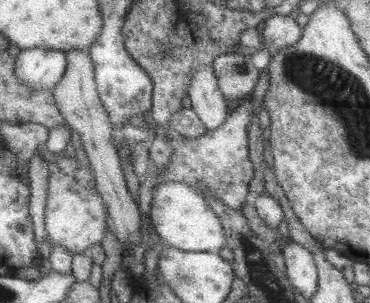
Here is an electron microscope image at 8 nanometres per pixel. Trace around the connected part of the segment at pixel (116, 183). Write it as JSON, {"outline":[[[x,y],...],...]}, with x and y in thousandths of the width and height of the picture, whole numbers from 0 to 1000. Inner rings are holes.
{"outline":[[[197,162],[178,172],[181,224],[173,231],[162,267],[138,294],[149,340],[173,383],[176,416],[216,446],[216,469],[243,545],[249,574],[257,578],[257,624],[281,673],[286,713],[300,739],[300,759],[314,785],[332,799],[332,871],[343,832],[376,805],[376,696],[338,614],[338,591],[322,545],[314,485],[300,472],[305,416],[289,393],[289,373],[270,340],[254,231],[235,162]]]}

